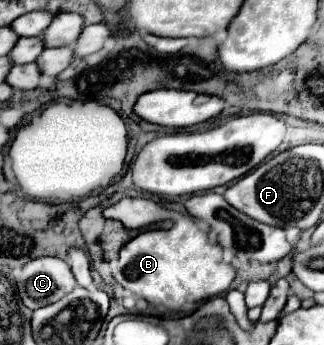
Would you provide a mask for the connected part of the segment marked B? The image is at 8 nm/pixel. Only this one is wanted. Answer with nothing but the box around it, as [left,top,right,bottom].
[112,216,236,310]

